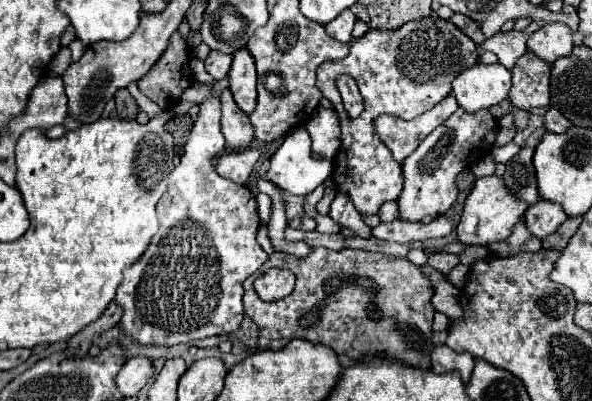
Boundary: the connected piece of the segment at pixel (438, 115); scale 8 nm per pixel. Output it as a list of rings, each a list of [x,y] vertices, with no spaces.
[[[450,93],[446,99],[436,103],[436,107],[422,113],[420,117],[404,121],[394,115],[378,115],[374,119],[374,127],[378,127],[378,135],[390,147],[390,151],[394,153],[394,159],[402,163],[406,155],[410,155],[418,147],[418,143],[430,131],[434,131],[434,127],[442,125],[456,109],[458,109],[458,101]]]

